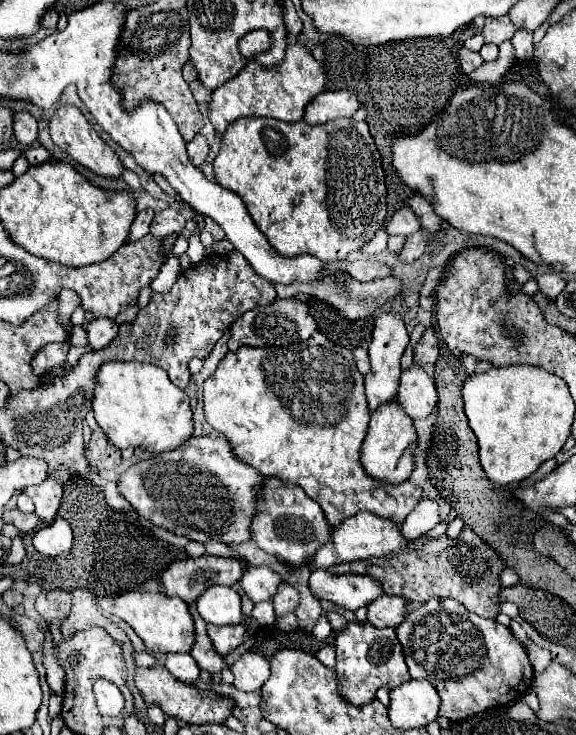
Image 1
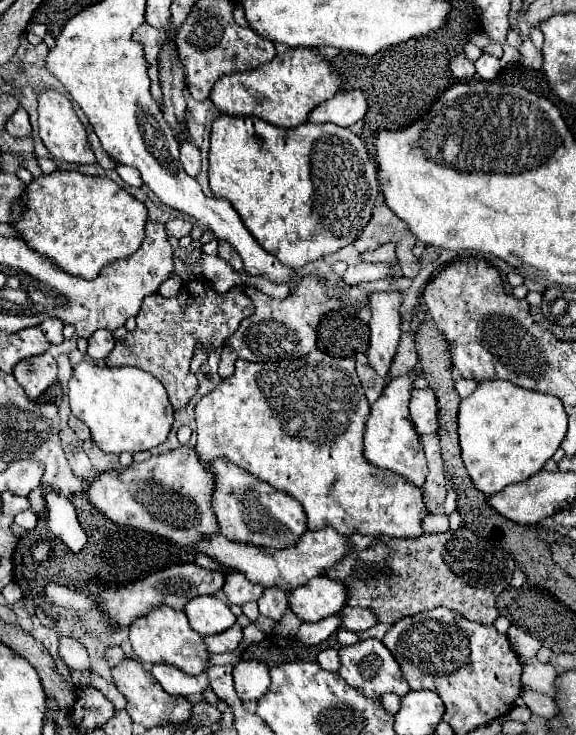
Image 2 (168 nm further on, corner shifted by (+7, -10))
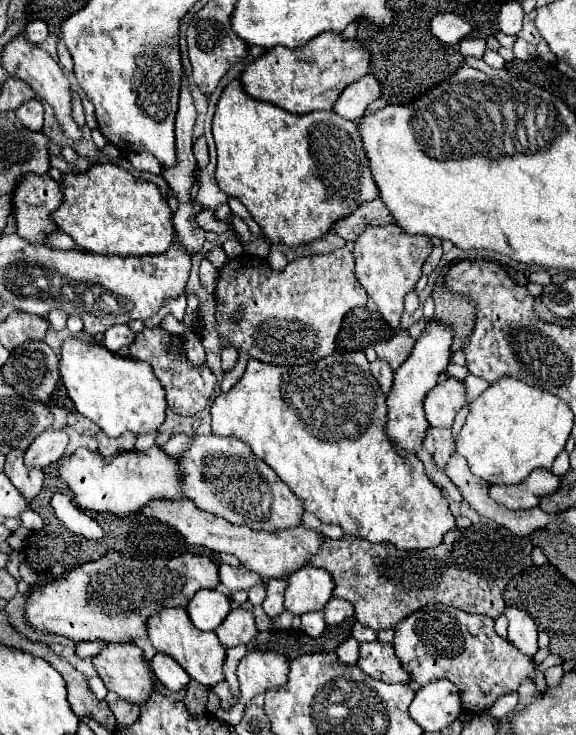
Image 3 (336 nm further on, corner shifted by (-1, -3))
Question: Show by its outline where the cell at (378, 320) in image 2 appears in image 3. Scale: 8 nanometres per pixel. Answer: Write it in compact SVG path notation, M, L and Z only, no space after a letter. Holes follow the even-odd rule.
M381 225L369 227L357 241L355 241L355 277L357 283L367 291L367 295L375 301L377 309L381 311L383 319L393 331L401 327L403 315L403 297L415 289L415 283L421 277L421 265L429 257L433 243L425 235L409 235L399 225Z

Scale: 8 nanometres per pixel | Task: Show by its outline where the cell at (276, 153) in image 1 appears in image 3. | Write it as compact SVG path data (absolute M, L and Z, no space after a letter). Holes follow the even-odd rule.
M235 79L225 87L217 103L213 137L217 145L217 183L221 191L229 197L237 197L247 207L271 243L281 243L291 249L311 245L329 235L335 223L355 211L359 203L379 197L379 189L367 167L367 153L363 151L357 123L341 119L335 111L293 115L277 105L247 97Z

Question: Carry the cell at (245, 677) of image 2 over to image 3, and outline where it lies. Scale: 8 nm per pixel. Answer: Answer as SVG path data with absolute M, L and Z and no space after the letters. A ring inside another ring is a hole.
M249 651L237 667L237 677L241 685L241 701L249 703L259 693L281 687L287 681L289 661L271 651Z

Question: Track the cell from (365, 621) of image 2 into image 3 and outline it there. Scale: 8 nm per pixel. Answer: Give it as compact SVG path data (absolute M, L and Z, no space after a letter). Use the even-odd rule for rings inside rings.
M333 597L333 599L325 605L323 613L325 613L327 625L339 625L339 623L343 623L345 619L355 617L355 607L353 607L349 601L345 601L345 599Z

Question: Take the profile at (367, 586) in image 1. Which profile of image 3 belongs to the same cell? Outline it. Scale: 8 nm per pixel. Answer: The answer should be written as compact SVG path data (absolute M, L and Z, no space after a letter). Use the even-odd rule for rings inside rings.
M307 565L287 579L285 609L295 615L321 611L333 597L335 581L329 571Z

